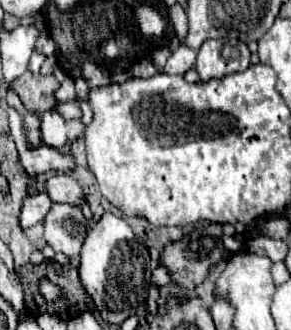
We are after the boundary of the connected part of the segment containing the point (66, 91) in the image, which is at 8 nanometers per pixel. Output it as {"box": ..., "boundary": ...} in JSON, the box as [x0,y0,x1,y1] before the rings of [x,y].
{"box":[57,78,75,102],"boundary":[[[67,78],[63,84],[61,84],[61,90],[57,92],[57,100],[59,102],[65,102],[65,100],[73,100],[75,98],[75,90],[73,90],[73,80]]]}

